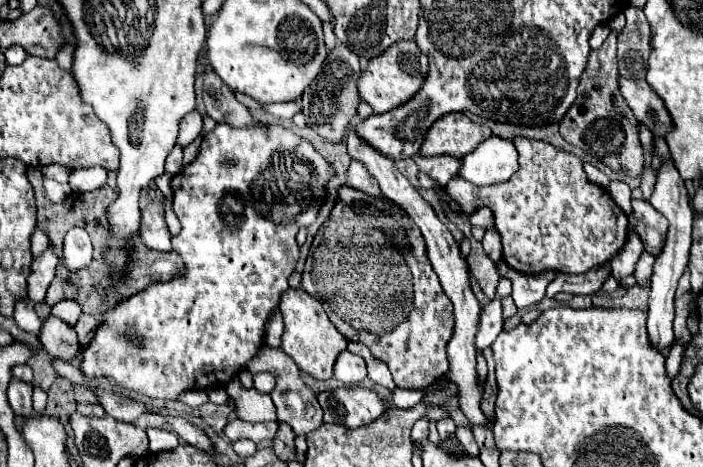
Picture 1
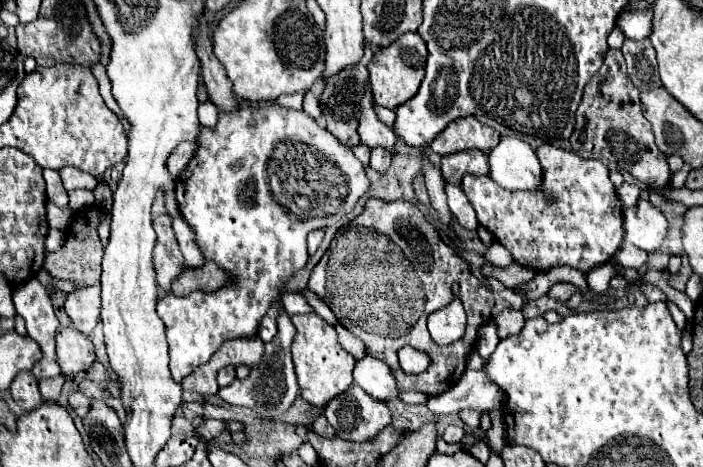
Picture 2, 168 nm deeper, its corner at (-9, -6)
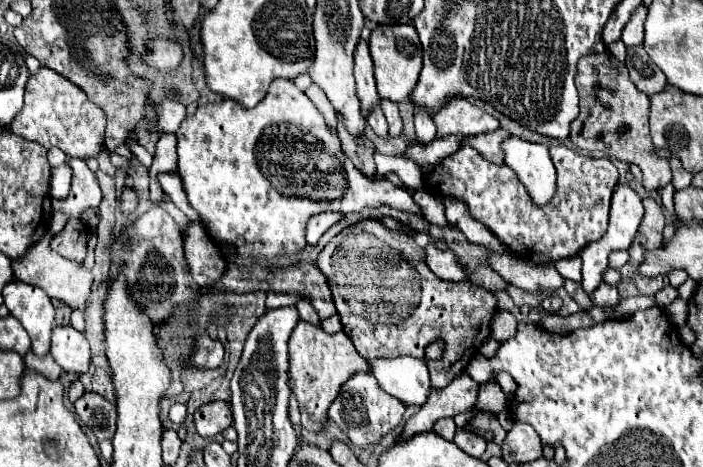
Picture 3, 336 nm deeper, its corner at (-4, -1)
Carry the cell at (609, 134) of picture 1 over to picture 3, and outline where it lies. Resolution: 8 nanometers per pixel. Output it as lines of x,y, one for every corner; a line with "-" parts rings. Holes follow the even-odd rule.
609,51
587,55
577,63
575,85
581,99
581,113
571,125
569,139
581,155
589,157
617,157
635,163
643,171
643,187
647,191
661,191
671,183
671,167
661,159
649,135
649,97
643,95
629,79
625,63
617,61

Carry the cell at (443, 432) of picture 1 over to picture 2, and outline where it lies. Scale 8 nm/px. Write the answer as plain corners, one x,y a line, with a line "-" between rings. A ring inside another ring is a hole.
448,426
446,430
444,430
444,442
448,442
448,444
456,444
456,442
460,442
462,440
462,436
464,436
464,430
460,428
460,426

